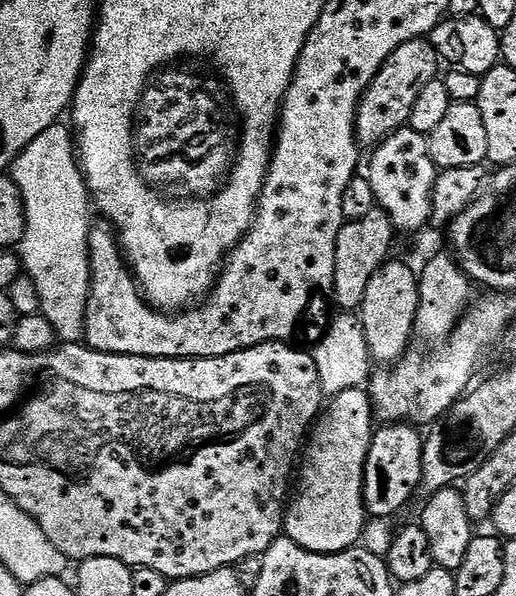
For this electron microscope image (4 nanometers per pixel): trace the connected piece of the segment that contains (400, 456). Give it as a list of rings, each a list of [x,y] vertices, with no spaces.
[[[387,423],[376,428],[363,472],[363,504],[372,518],[401,512],[410,503],[415,489],[417,493],[422,486],[424,440],[424,434],[410,423]]]

